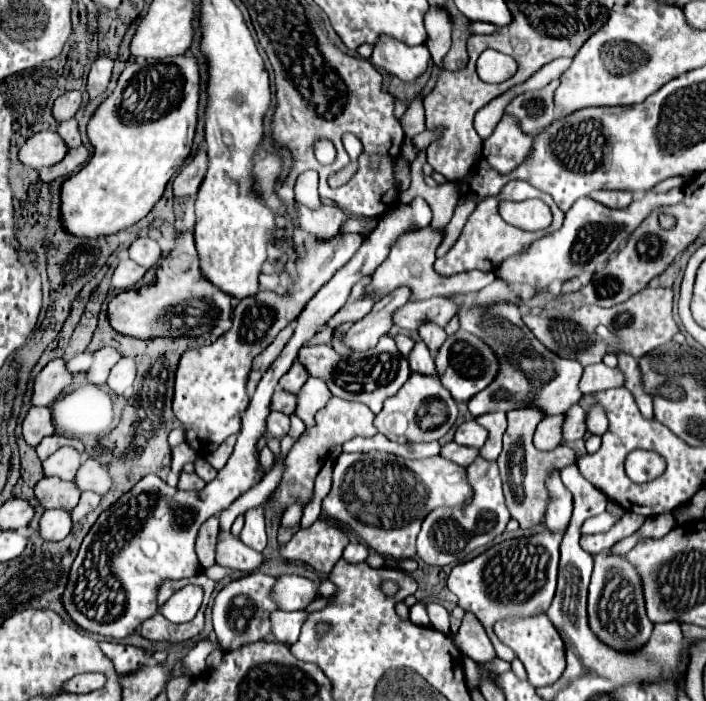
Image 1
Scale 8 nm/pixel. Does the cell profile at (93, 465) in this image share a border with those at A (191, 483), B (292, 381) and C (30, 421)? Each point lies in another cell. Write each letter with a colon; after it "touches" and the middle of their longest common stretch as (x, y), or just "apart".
A: apart
B: apart
C: apart

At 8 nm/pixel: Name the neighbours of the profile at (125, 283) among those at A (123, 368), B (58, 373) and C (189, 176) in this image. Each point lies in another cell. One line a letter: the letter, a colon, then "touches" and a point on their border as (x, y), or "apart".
A: apart
B: apart
C: apart

